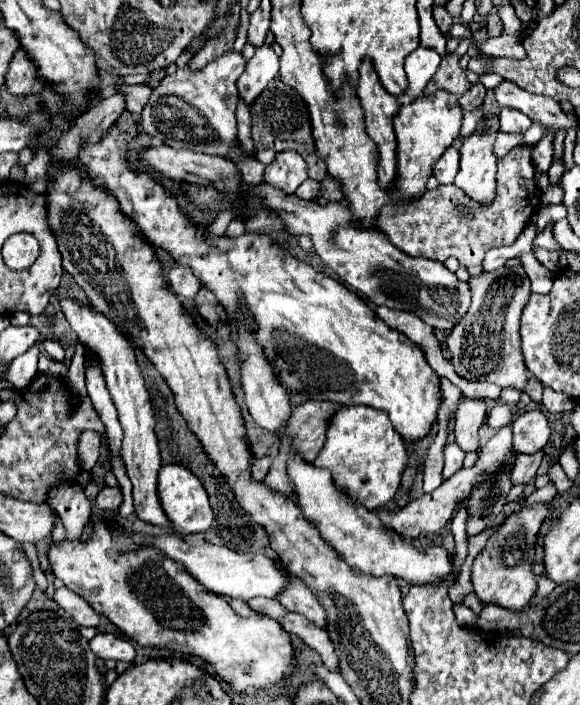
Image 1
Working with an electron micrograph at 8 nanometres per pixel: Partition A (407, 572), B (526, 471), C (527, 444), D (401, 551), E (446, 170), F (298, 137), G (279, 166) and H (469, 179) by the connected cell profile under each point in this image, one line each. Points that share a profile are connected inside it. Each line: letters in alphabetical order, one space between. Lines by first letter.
A D
B
C
E
F
G
H

